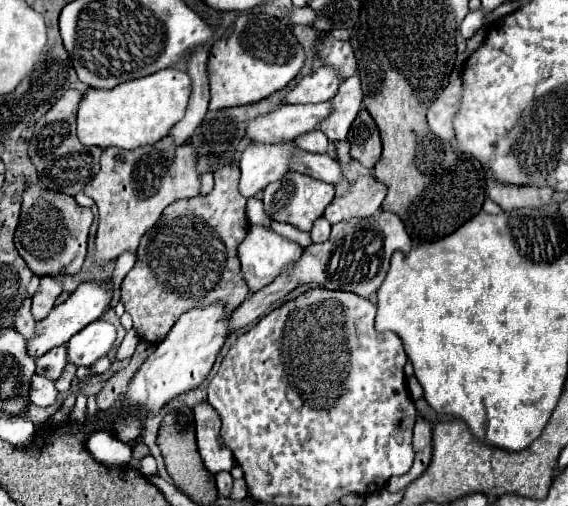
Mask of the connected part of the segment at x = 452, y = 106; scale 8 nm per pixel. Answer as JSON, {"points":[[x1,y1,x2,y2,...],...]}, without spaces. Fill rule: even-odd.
{"points":[[455,70,449,78,447,88,441,92,441,96,431,104,427,112,427,124,429,130,439,136,441,140,453,138,453,126,451,120,459,108,461,102,461,72]]}

